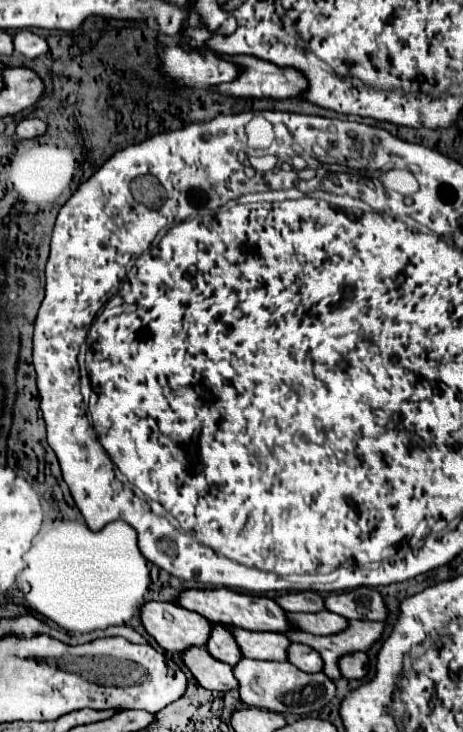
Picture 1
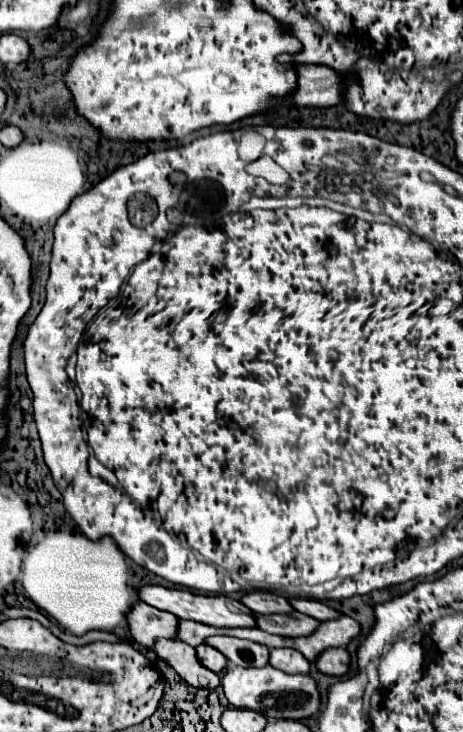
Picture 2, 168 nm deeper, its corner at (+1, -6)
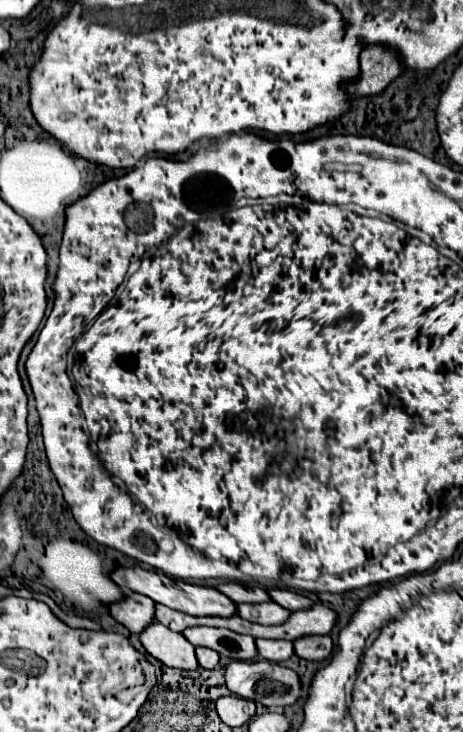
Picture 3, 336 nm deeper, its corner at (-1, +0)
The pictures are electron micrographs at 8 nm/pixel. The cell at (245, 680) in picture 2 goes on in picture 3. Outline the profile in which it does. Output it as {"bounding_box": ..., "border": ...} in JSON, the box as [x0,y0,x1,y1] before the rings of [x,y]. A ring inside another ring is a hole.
{"bounding_box":[226,660,302,706],"border":[[[234,660],[226,666],[226,686],[232,694],[252,700],[252,702],[260,702],[262,706],[290,706],[294,704],[300,696],[302,696],[302,684],[300,678],[294,670],[282,666],[282,664],[274,664],[274,662],[244,662],[244,660]]]}

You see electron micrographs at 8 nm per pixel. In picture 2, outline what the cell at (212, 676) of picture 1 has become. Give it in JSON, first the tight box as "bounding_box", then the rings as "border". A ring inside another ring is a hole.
{"bounding_box":[152,638,220,688],"border":[[[158,638],[152,646],[152,650],[156,652],[158,658],[162,658],[168,666],[172,666],[176,670],[176,674],[186,680],[190,686],[196,688],[204,688],[204,686],[220,686],[220,678],[218,674],[210,672],[208,668],[204,668],[192,646],[188,646],[186,642],[180,640],[164,640]]]}

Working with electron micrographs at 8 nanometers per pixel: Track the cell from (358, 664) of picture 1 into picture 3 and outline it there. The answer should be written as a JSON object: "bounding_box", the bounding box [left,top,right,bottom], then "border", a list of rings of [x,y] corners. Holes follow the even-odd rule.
{"bounding_box":[294,636,334,662],"border":[[[306,636],[294,642],[296,656],[312,662],[322,662],[330,658],[332,650],[334,650],[334,644],[330,636]]]}

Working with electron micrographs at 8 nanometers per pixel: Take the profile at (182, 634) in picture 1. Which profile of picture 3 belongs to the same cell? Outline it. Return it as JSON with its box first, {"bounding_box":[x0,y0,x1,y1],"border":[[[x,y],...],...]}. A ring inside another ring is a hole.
{"bounding_box":[110,592,154,636],"border":[[[128,592],[122,602],[110,606],[110,614],[114,620],[138,636],[146,626],[154,622],[154,602],[142,594]]]}

